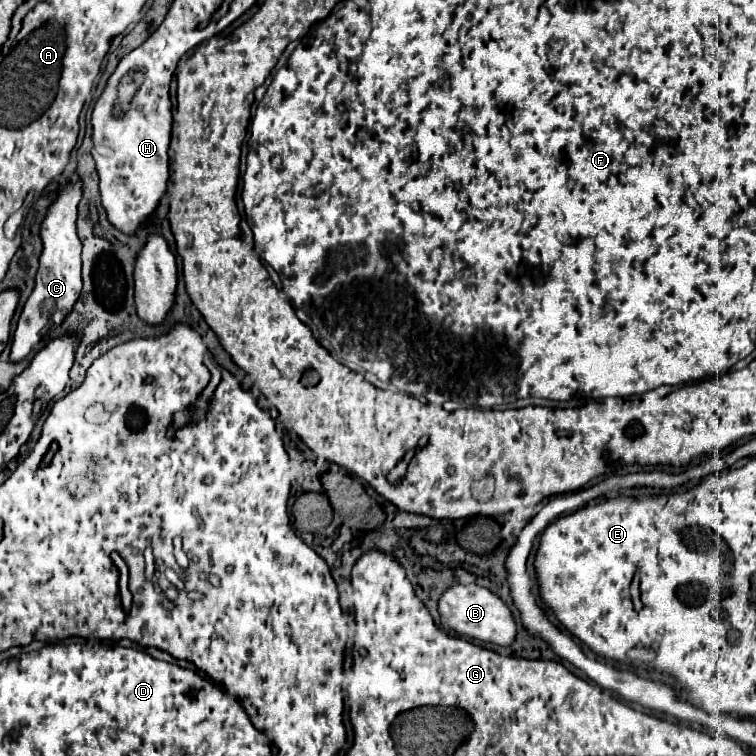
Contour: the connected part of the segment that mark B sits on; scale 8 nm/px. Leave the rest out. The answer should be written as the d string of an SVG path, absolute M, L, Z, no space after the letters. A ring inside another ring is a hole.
M474 583L472 585L452 585L440 597L440 615L442 615L442 625L448 631L460 637L482 641L482 643L494 643L494 645L506 647L506 645L512 645L518 633L510 607L496 593L480 585L474 585Z

